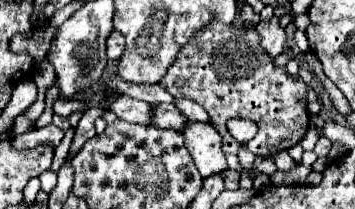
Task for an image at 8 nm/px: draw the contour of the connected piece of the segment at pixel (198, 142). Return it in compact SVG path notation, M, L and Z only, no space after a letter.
M187 120L183 136L185 136L185 146L191 152L195 166L199 168L203 178L215 172L225 172L227 160L219 148L219 132L209 122Z

